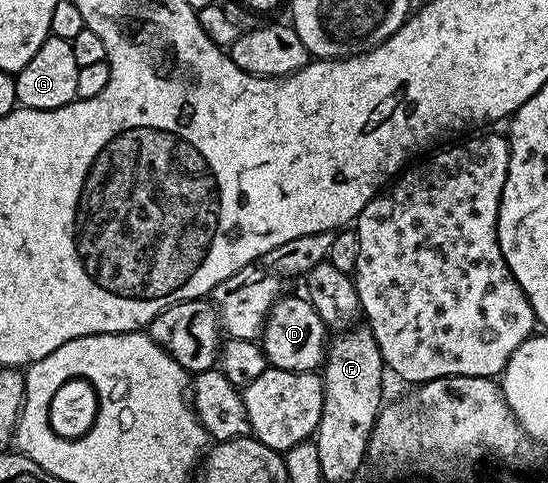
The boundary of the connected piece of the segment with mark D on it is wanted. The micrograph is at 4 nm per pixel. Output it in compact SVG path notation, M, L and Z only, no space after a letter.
M283 296L269 312L263 326L261 345L268 363L274 369L309 374L318 371L326 359L329 331L321 316L317 316L317 308L313 308L313 304L306 297Z

